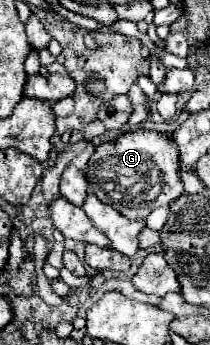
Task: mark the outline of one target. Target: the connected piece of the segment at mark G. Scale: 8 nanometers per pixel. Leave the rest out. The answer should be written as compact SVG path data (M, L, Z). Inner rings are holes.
M153 130L123 132L117 140L99 144L83 174L89 182L89 190L103 204L113 206L129 220L143 220L151 210L173 202L175 196L185 192L179 180L177 146L165 134Z

